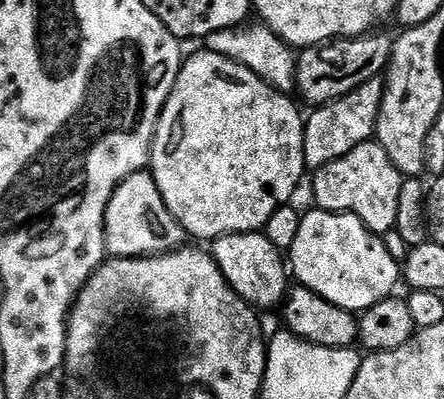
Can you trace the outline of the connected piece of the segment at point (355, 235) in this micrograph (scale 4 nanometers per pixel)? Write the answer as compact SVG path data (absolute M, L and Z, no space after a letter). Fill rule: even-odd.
M316 207L310 208L310 213L306 212L301 219L301 226L299 227L299 235L295 237L295 243L291 250L291 273L294 278L297 277L302 286L306 289L310 289L312 293L318 293L323 299L327 299L331 303L335 303L335 307L340 309L348 309L350 311L364 311L371 308L373 305L379 303L385 298L394 296L397 280L400 282L403 277L403 269L399 262L391 255L391 251L387 251L384 240L378 234L372 233L372 231L366 227L363 222L357 218L353 213L328 213L325 209L318 209Z

